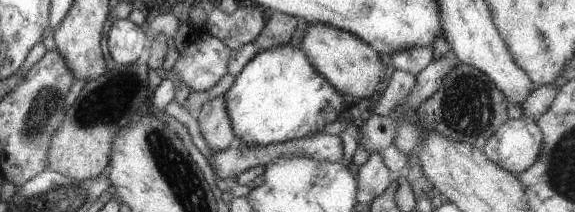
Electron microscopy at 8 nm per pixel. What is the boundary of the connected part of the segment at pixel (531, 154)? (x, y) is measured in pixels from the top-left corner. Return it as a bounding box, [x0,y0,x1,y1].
[483,118,542,174]

